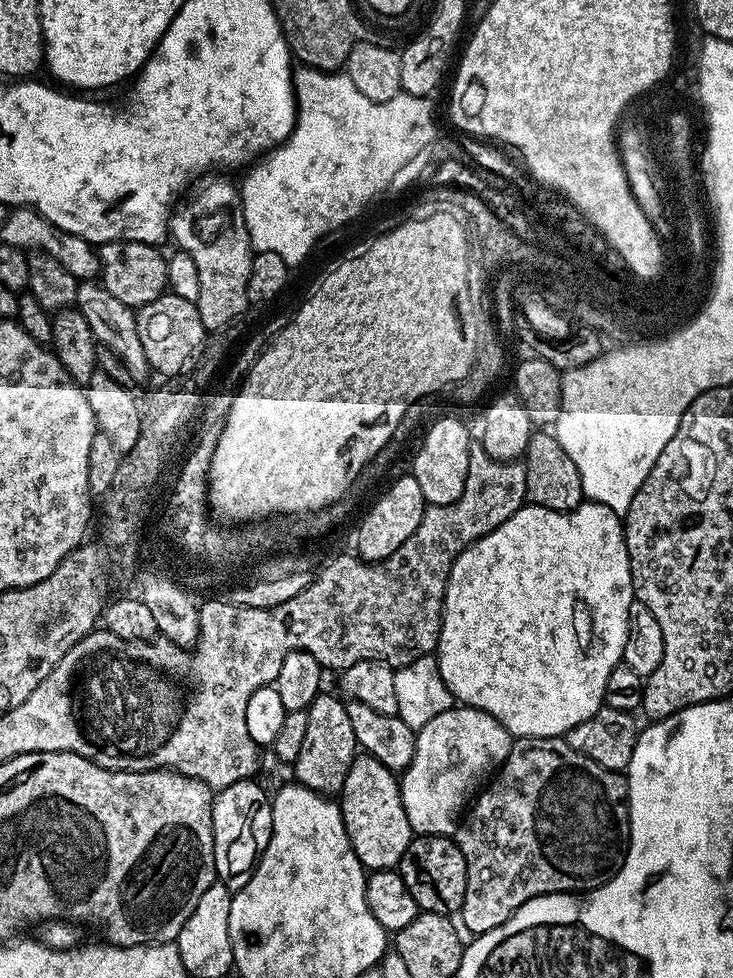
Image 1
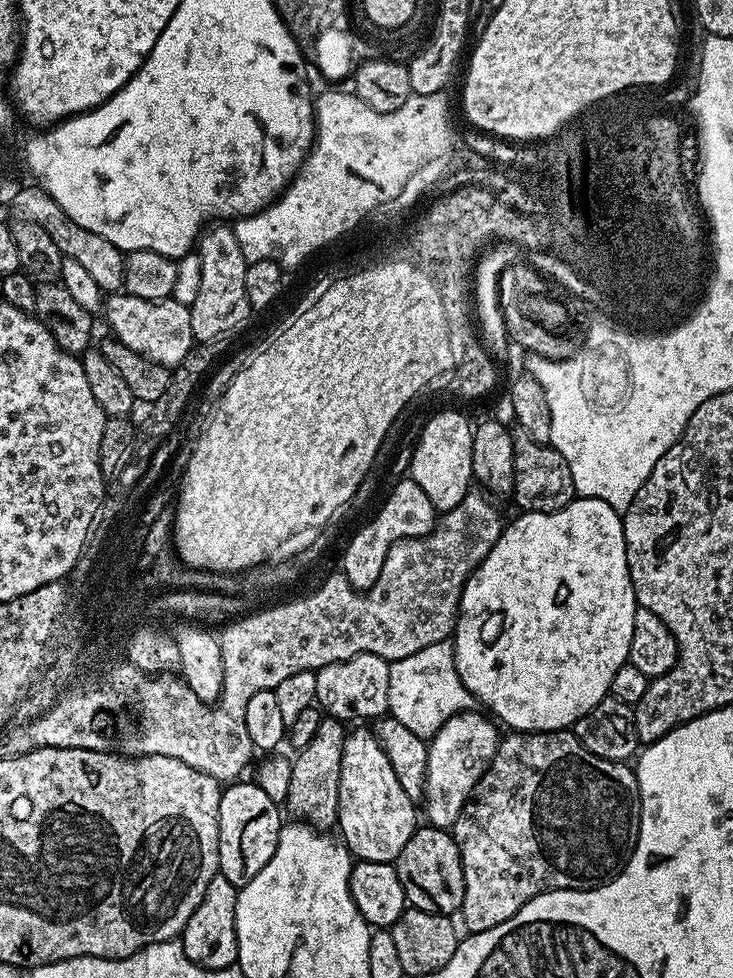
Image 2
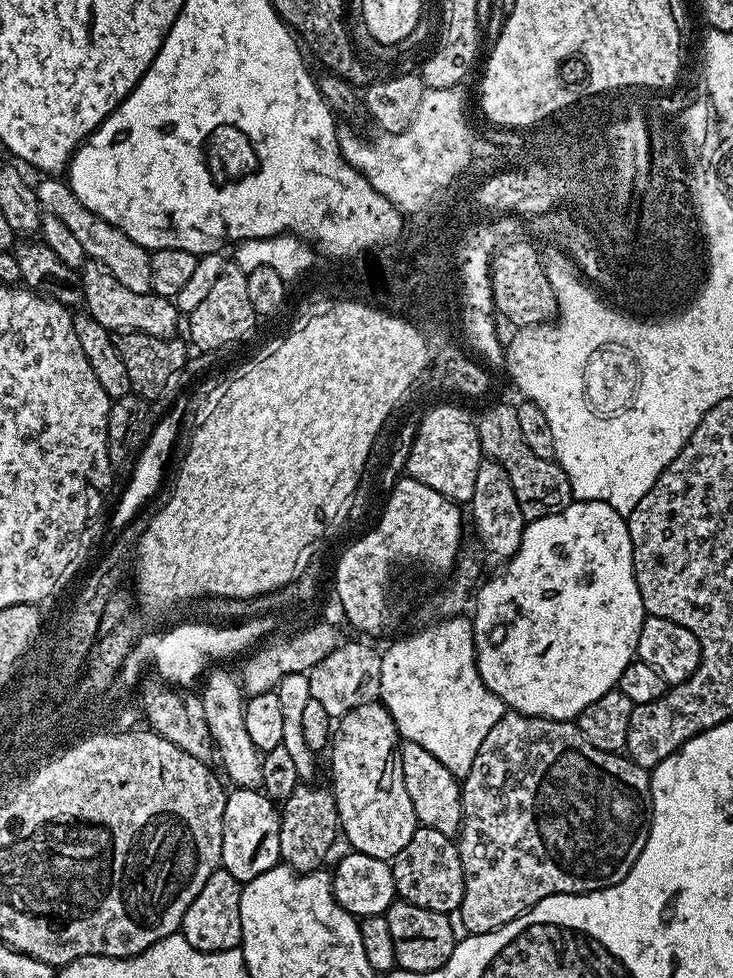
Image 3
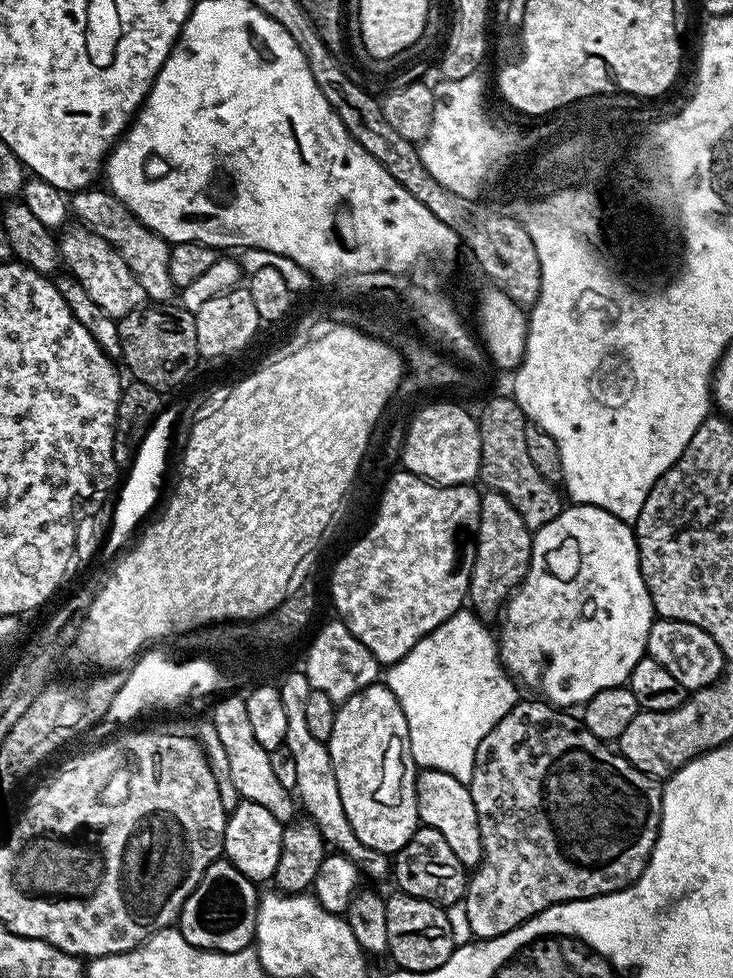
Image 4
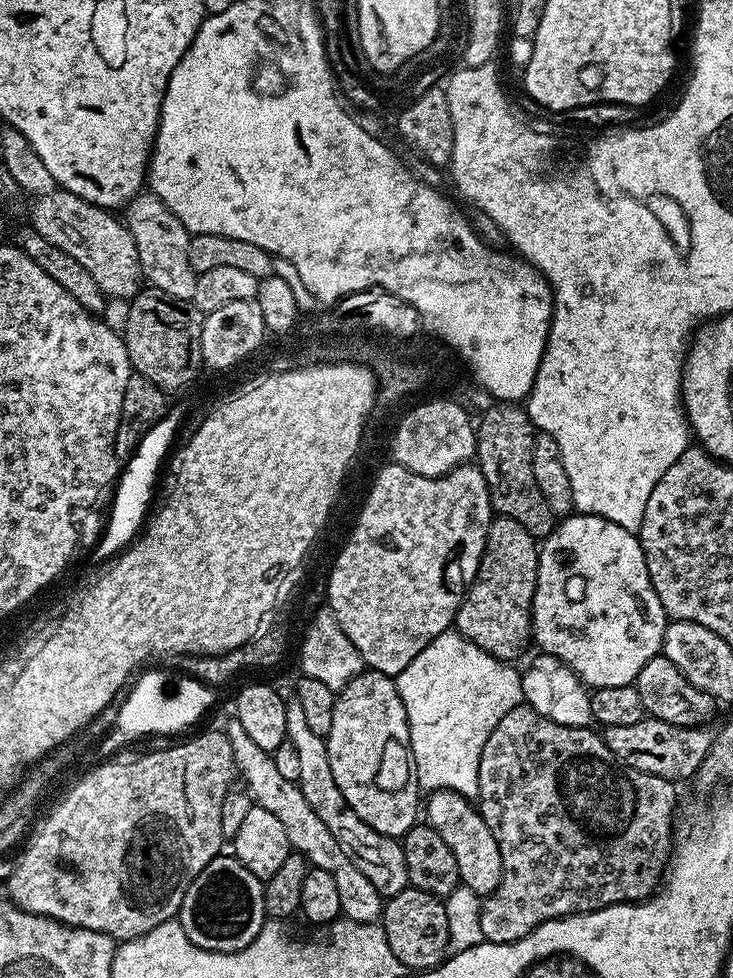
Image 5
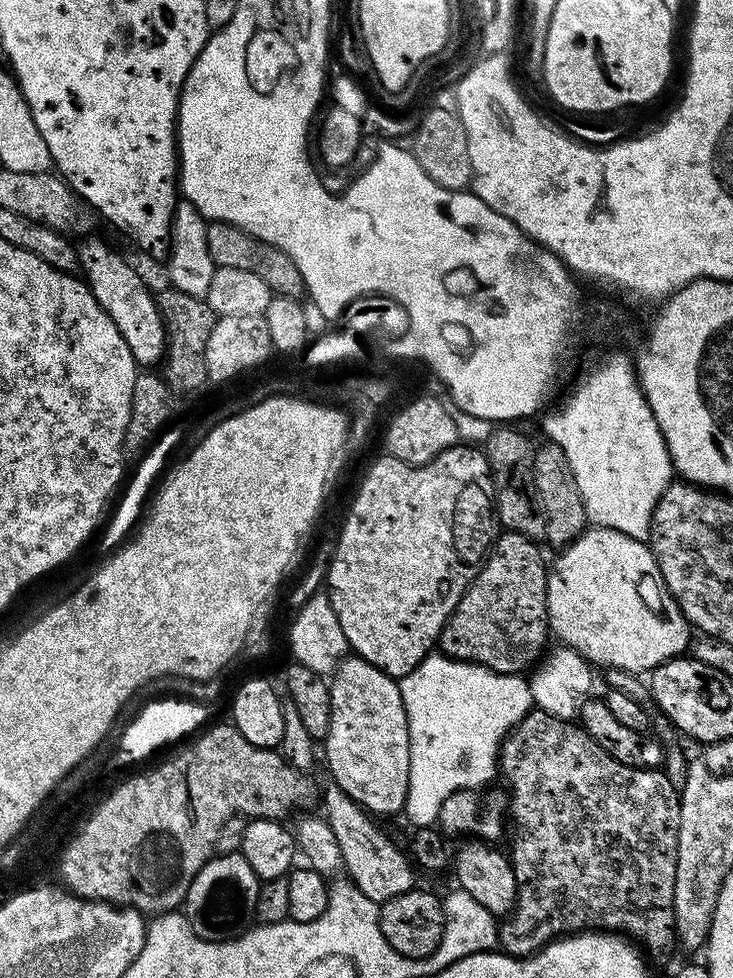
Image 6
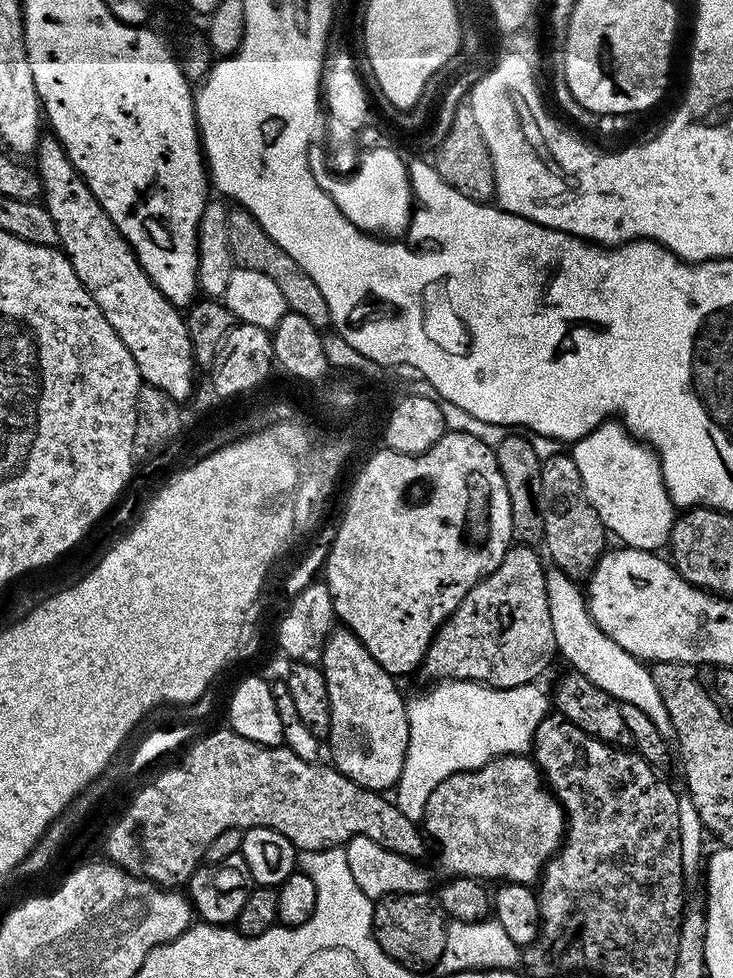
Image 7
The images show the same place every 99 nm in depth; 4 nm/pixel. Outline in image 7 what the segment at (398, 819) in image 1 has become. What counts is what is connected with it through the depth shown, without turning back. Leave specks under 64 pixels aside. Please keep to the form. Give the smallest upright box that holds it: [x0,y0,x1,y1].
[319,626,410,794]

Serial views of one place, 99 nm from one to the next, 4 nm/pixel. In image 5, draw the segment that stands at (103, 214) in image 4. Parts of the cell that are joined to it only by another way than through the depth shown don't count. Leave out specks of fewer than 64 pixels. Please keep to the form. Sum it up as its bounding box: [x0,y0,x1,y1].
[122,194,198,300]

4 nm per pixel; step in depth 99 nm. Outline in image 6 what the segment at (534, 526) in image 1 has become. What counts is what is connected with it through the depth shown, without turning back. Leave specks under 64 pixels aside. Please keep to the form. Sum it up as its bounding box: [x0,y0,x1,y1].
[548,526,693,674]

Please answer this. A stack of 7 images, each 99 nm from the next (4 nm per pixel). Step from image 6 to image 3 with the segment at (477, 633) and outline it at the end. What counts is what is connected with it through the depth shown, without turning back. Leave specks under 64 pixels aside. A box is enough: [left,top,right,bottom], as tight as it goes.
[470,458,526,566]

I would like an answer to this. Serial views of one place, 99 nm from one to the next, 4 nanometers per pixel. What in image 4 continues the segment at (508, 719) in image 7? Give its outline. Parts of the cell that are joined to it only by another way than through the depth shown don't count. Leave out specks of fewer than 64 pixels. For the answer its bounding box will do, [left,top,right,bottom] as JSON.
[386,607,518,784]

